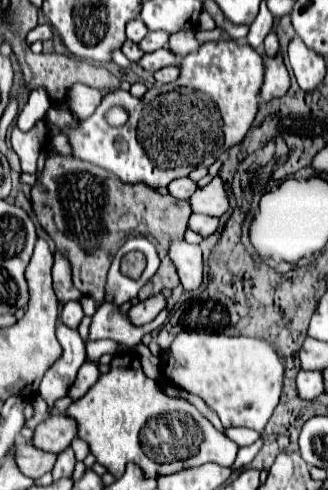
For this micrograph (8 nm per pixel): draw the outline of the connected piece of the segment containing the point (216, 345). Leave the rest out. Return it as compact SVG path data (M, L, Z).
M181 331L171 343L171 347L161 353L161 373L165 373L167 379L173 377L173 381L185 391L203 397L205 403L217 411L223 427L249 427L259 433L265 429L269 417L273 415L273 407L277 407L283 379L281 359L263 339L227 337L197 331Z

